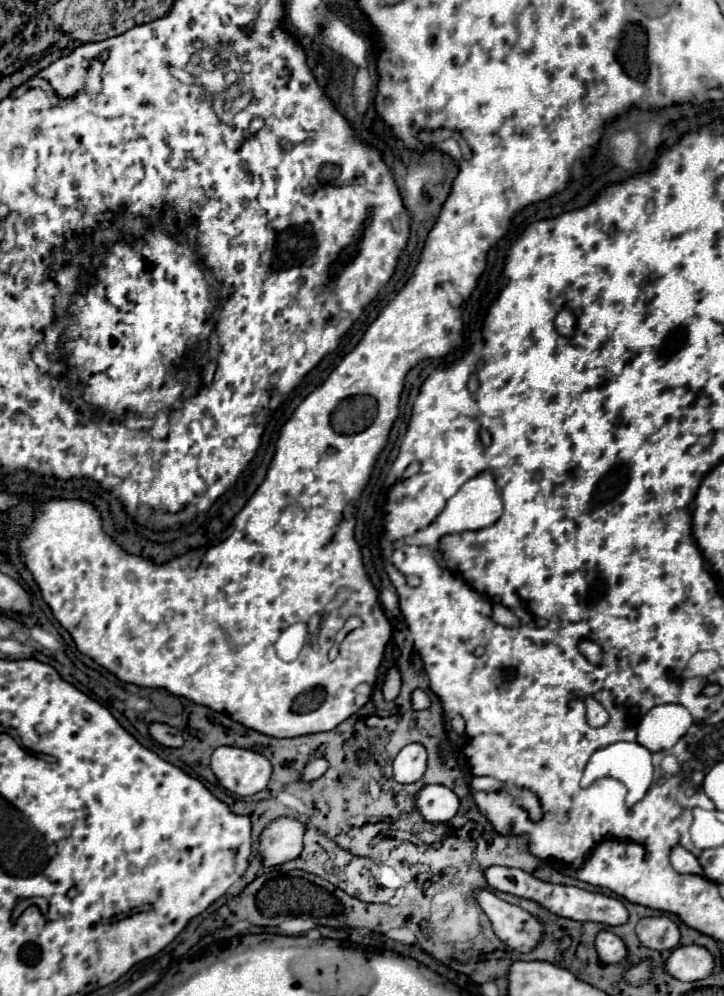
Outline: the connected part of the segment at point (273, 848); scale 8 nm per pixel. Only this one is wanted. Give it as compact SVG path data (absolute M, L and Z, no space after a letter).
M279 818L263 830L263 838L269 838L269 846L263 850L263 864L277 866L293 860L303 850L303 824L293 818Z

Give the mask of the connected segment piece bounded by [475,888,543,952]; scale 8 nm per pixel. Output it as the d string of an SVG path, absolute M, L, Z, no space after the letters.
M483 888L475 890L475 900L489 916L499 940L503 940L513 950L527 952L531 950L531 946L535 946L535 942L539 942L543 926L539 926L539 922L535 922L535 918L519 906L507 904L505 900Z

